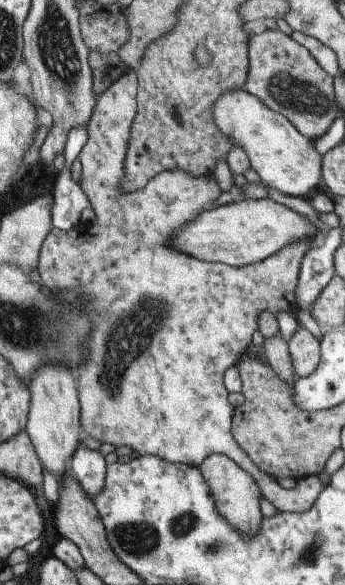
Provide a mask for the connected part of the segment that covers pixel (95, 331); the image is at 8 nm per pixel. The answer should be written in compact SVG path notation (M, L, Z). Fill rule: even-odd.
M128 70L124 75L121 75L112 85L109 85L98 97L95 99L95 104L87 121L85 128L87 129L87 140L81 150L73 152L78 157L80 164L80 175L77 184L81 192L88 198L88 203L94 211L95 219L92 223L86 226L74 227L72 230L62 231L52 227L46 234L44 241L41 243L39 251L37 268L38 277L42 281L42 287L52 294L59 292L75 292L75 301L84 302L83 311L87 314L89 321L94 323L90 337L88 337L88 355L84 365L80 364L78 371L76 371L76 386L77 398L79 401L79 416L80 429L83 435L89 435L98 439L101 443L112 443L117 447L127 445L133 451L139 453L140 456L158 456L165 459L167 462L173 464L184 464L187 466L200 465L200 462L210 454L222 454L229 457L234 463L237 463L250 477L257 483L258 489L264 500L268 500L278 512L290 512L301 514L310 509L314 500L318 497L319 491L323 488L323 483L318 476L306 476L305 478L298 478L295 481L295 486L290 489L280 487L266 471L261 472L250 461L250 458L234 443L232 434L230 433L231 415L234 408L226 400L226 389L222 384L222 374L228 367L234 366L242 355L248 349L248 344L251 343L250 335L256 331L256 319L258 313L268 311L275 315L278 311L287 311L292 317L297 315L298 311L295 298L295 289L297 288L297 275L299 272L299 265L305 251L310 249L311 245L308 242L296 242L289 246L280 248L276 253L269 255L262 261L254 262L240 267L232 267L220 262L205 262L201 259L196 259L191 255L186 255L184 252L173 248L170 245L171 234L176 232L179 228L187 223L190 223L200 212L212 207L214 201L218 199L218 195L222 192L215 182L212 174L193 176L186 170L166 170L161 171L158 175L149 179L144 187L139 190L131 192L121 192L121 181L123 180L123 161L125 158L125 151L127 150L127 143L133 122L133 117L136 113L136 73L133 70ZM188 307L194 307L194 313L188 313Z

